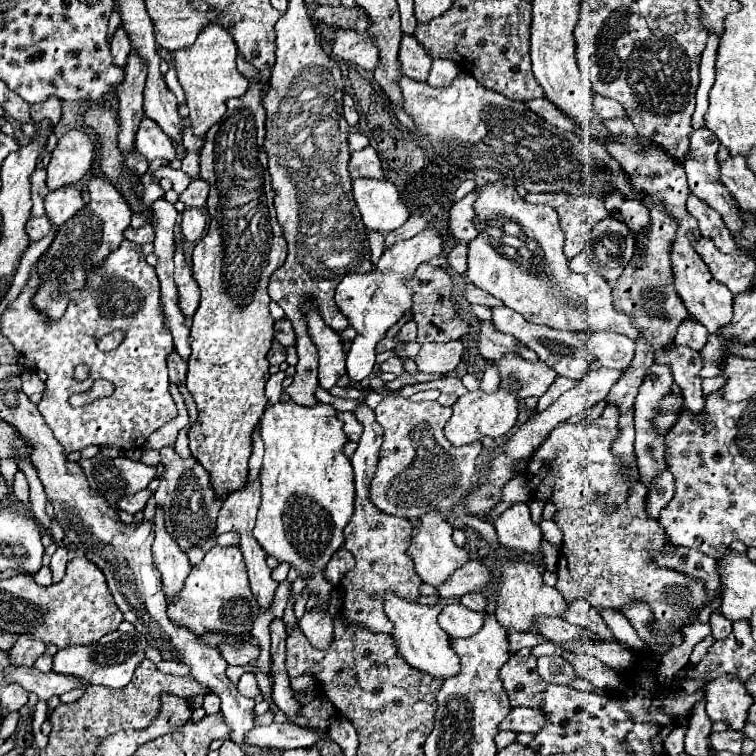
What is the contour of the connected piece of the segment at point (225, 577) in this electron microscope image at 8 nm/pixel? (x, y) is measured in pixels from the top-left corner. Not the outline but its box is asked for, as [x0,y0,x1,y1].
[167,547,259,635]

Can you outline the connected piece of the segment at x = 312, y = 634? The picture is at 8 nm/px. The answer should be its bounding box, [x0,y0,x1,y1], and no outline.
[299,609,333,649]

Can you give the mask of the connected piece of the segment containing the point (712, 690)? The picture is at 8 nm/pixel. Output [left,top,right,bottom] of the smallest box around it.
[705,679,751,731]

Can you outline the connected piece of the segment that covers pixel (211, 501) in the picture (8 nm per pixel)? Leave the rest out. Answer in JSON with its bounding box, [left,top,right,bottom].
[153,445,223,551]

